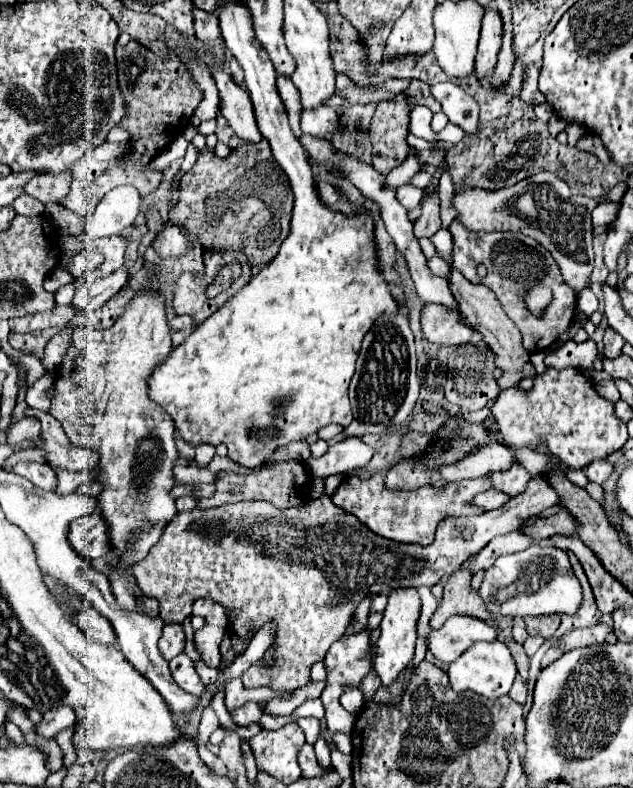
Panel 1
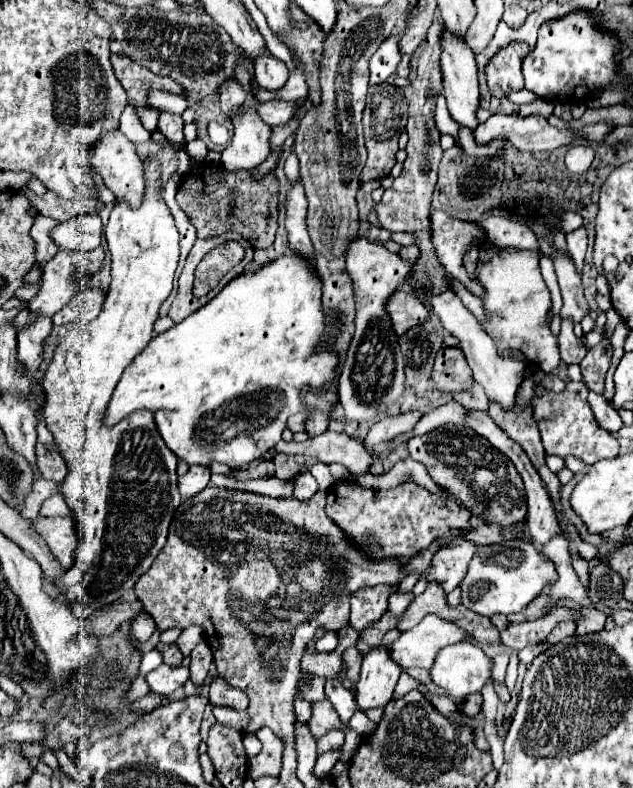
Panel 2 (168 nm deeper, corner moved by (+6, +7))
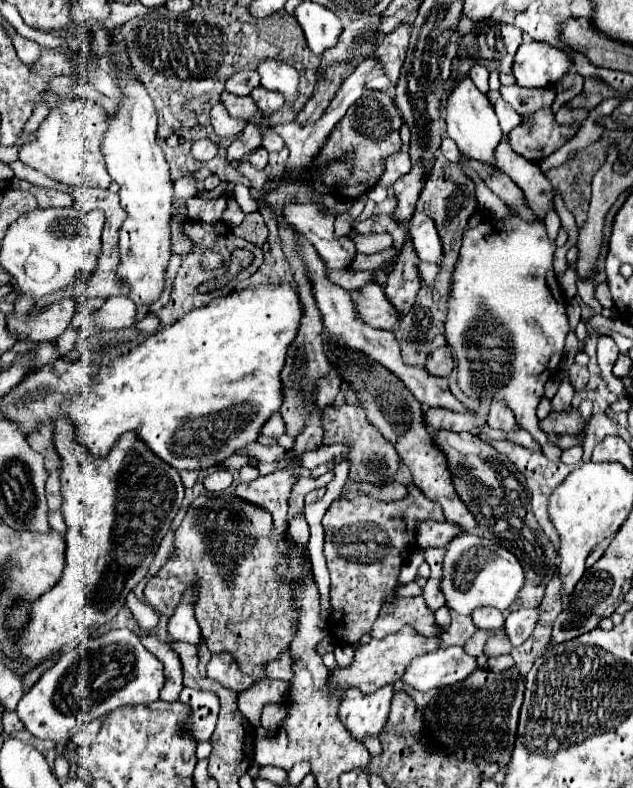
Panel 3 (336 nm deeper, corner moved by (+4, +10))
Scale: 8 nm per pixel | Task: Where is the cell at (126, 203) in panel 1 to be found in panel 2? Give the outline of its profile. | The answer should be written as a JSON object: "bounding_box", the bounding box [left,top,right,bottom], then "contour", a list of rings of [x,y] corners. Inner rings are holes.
{"bounding_box":[57,215,103,251],"contour":[[[77,215],[59,225],[57,245],[67,251],[93,249],[101,243],[101,233],[103,233],[103,225],[99,223],[99,217]]]}

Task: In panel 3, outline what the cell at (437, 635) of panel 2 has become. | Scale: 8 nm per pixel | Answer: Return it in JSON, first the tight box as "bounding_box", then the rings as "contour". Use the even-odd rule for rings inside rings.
{"bounding_box":[329,626,439,694],"contour":[[[411,626],[401,628],[395,634],[389,634],[381,640],[369,640],[367,644],[363,644],[361,648],[355,650],[353,662],[347,668],[333,668],[329,670],[329,692],[347,692],[349,688],[357,688],[363,694],[371,694],[381,686],[393,684],[409,666],[409,662],[429,650],[437,650],[439,648],[439,638],[425,638],[421,634],[417,634]]]}

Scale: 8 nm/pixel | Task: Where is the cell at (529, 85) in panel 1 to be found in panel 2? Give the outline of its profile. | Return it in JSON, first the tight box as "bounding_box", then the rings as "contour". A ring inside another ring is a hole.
{"bounding_box":[487,43,529,97],"contour":[[[511,43],[509,47],[501,49],[491,63],[487,65],[487,83],[489,91],[495,97],[503,97],[511,91],[523,89],[523,57],[527,57],[529,47],[525,43]]]}

